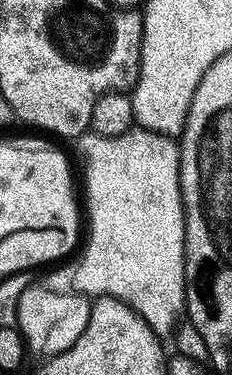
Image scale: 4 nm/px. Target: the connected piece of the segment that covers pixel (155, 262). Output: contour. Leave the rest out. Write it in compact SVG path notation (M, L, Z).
M134 127L129 133L123 133L117 137L98 137L84 135L79 138L78 144L88 160L88 166L84 169L84 193L88 196L88 209L86 205L86 221L92 224L92 230L87 230L88 246L76 265L75 292L84 294L89 299L97 297L113 297L126 304L142 318L156 334L157 338L171 338L177 332L182 318L186 313L184 304L184 196L180 190L180 146L173 138L163 137L161 133L152 133L148 129Z

